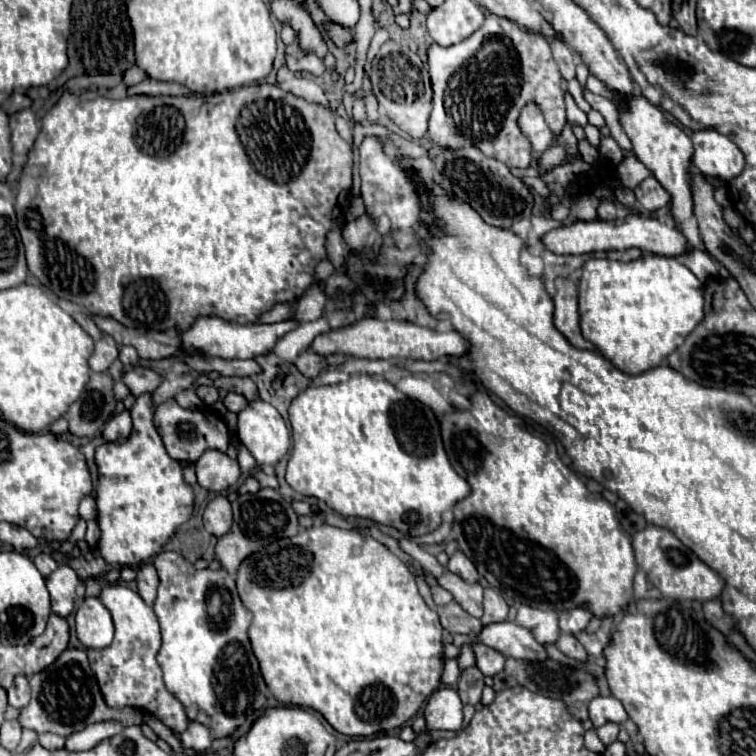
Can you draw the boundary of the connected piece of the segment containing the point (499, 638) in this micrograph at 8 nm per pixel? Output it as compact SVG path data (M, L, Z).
M509 620L485 624L481 628L479 640L503 656L519 660L547 660L545 648L531 636L531 632Z

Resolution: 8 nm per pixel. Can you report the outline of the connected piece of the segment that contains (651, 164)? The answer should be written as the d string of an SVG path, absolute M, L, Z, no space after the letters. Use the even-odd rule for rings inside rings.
M589 74L587 78L587 88L593 94L605 96L607 100L611 100L617 110L619 110L619 122L625 130L625 134L629 136L629 140L633 142L633 152L635 156L653 172L653 176L661 182L661 186L671 194L671 212L675 222L683 222L687 218L693 216L693 200L691 200L691 154L693 154L693 146L691 146L691 138L673 122L669 122L665 118L665 114L653 106L645 96L641 94L631 94L631 96L623 96L617 90L607 88L607 84L603 84L597 76Z

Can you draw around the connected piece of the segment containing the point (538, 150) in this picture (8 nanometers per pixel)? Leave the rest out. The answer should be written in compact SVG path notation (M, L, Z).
M527 102L523 106L519 118L517 118L519 130L523 130L523 136L531 142L531 156L539 160L545 150L549 150L555 144L555 134L547 126L539 106L535 102Z

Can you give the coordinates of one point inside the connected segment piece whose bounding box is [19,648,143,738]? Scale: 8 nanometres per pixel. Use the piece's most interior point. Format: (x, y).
(65, 697)

